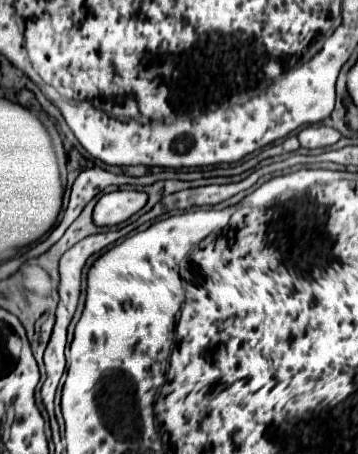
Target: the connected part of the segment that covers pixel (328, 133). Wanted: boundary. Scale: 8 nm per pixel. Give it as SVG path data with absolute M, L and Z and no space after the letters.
M309 126L297 134L303 148L327 148L333 146L341 134L329 126Z

